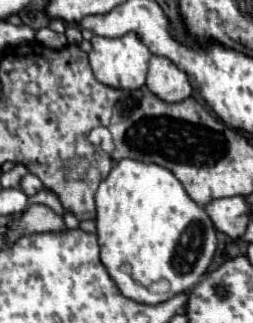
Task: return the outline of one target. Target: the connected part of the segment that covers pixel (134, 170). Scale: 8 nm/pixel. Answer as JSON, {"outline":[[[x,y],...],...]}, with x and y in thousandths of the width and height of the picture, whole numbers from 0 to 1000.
{"outline":[[[486,489],[391,570],[375,625],[399,811],[486,916],[565,941],[628,941],[708,904],[747,904],[826,830],[858,774],[858,712],[810,644],[739,607],[723,570],[684,545],[676,526],[621,508]]]}

